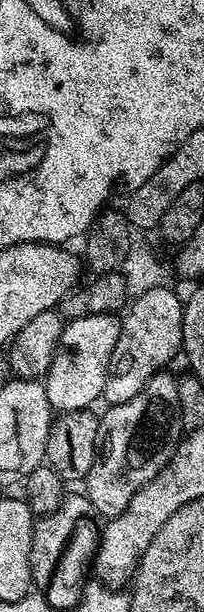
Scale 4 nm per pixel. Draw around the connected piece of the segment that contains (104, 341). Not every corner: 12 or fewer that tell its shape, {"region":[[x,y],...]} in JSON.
{"region":[[119,316],[65,324],[43,378],[53,410],[101,400]]}

